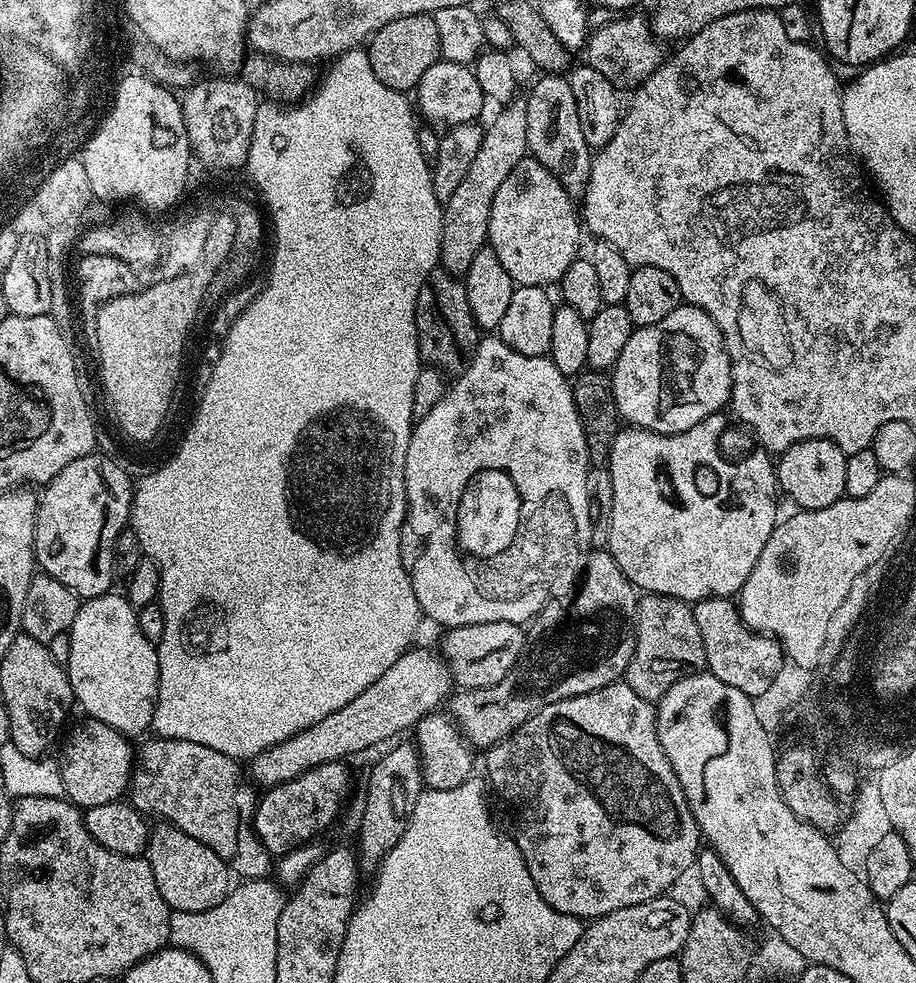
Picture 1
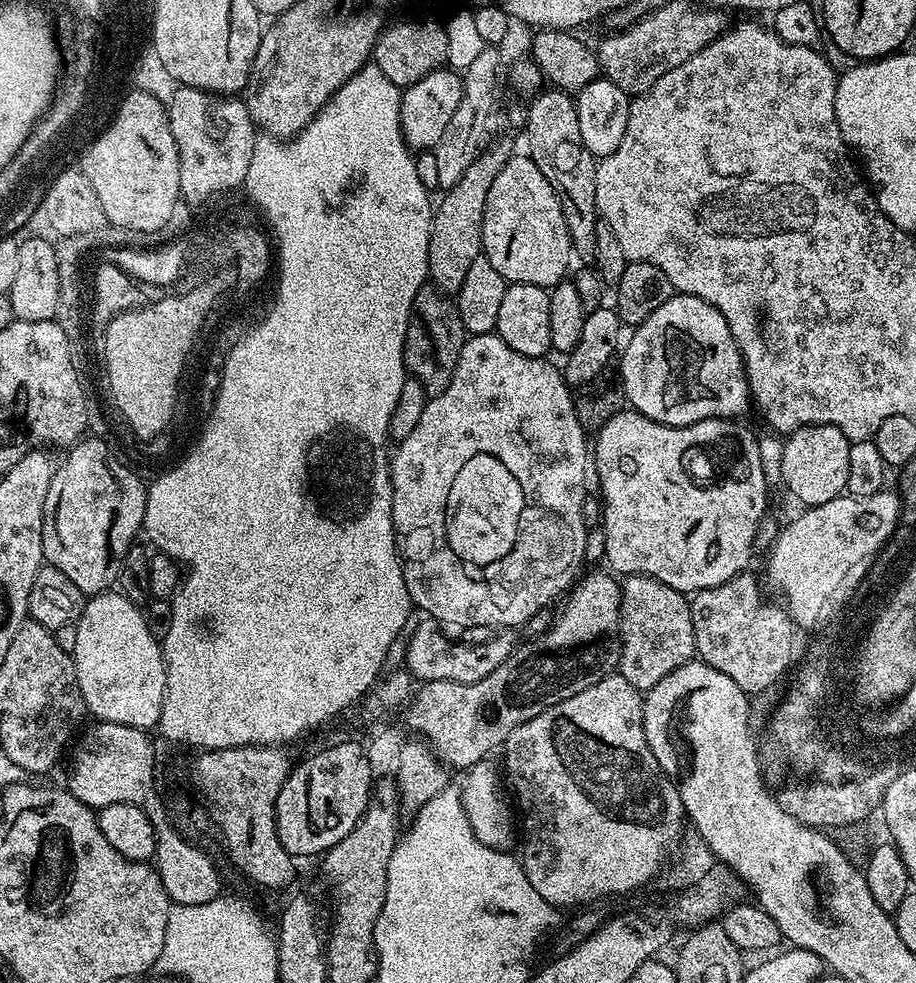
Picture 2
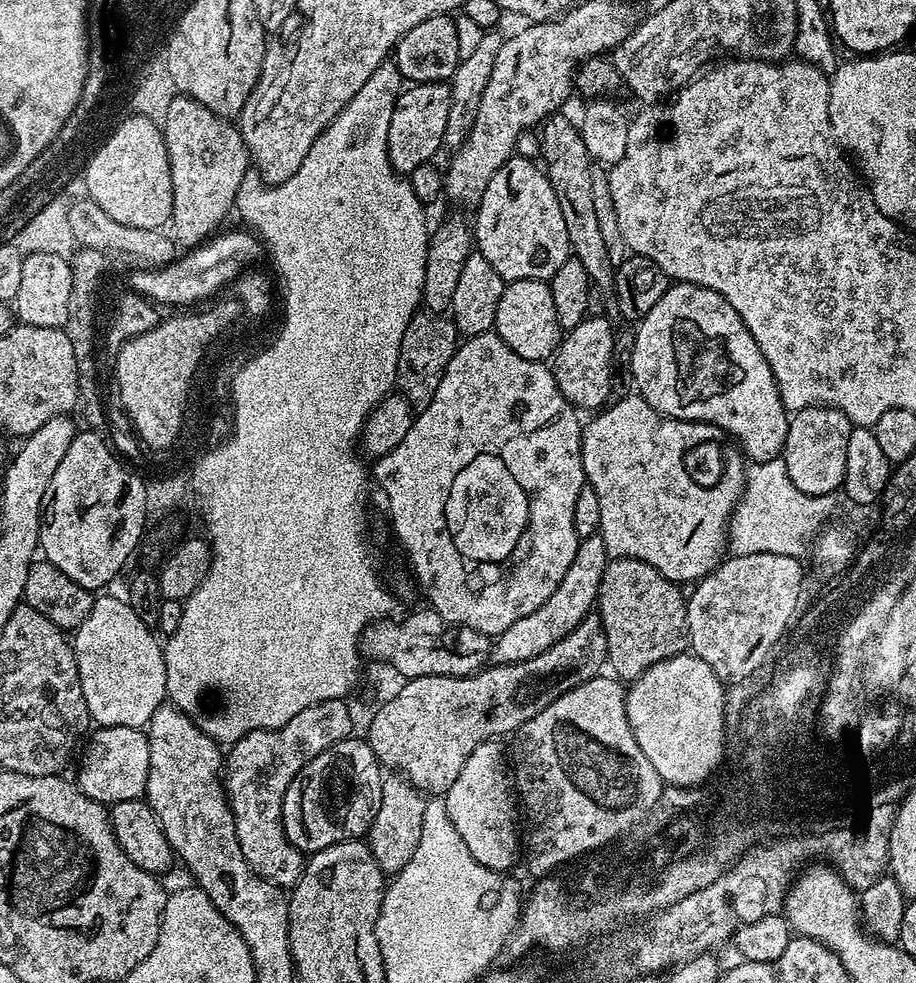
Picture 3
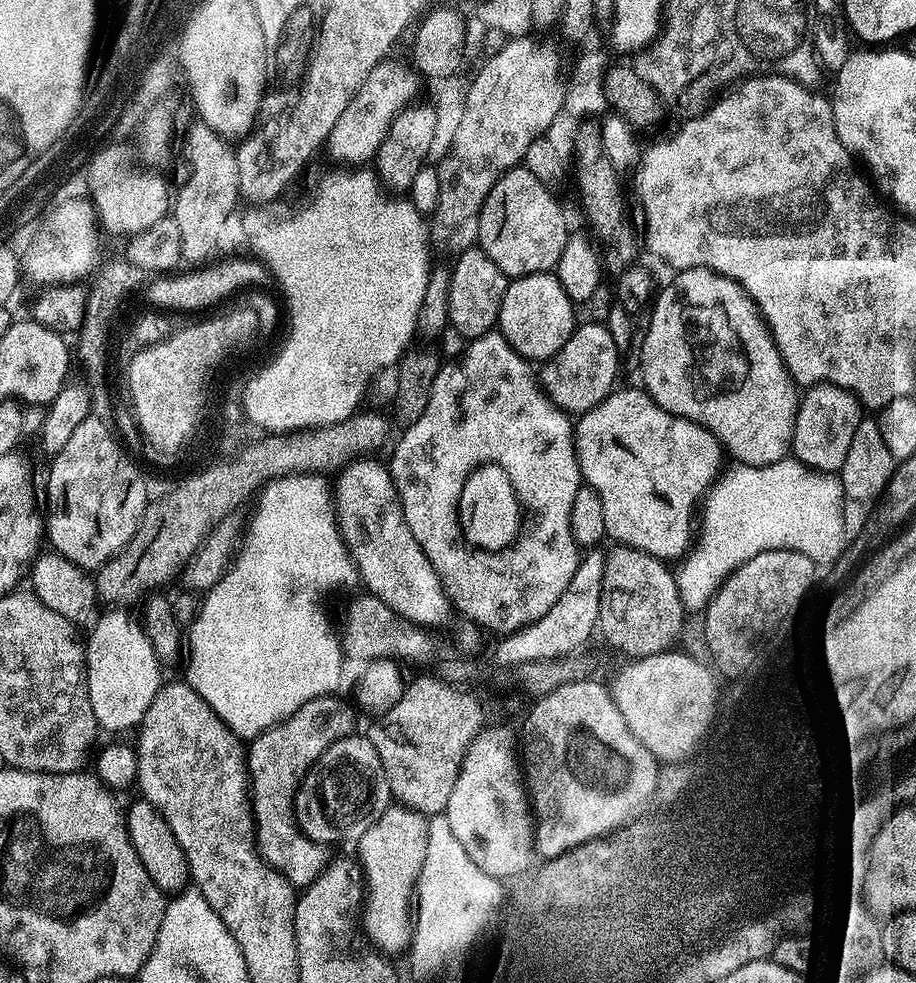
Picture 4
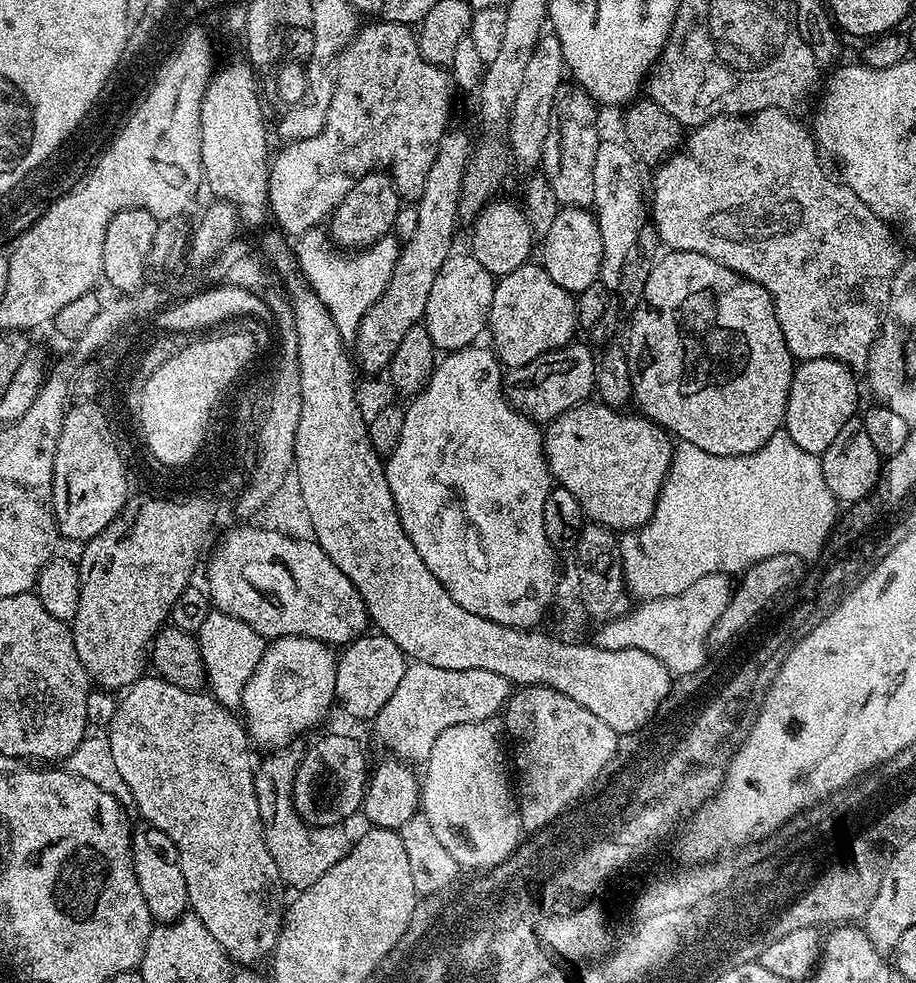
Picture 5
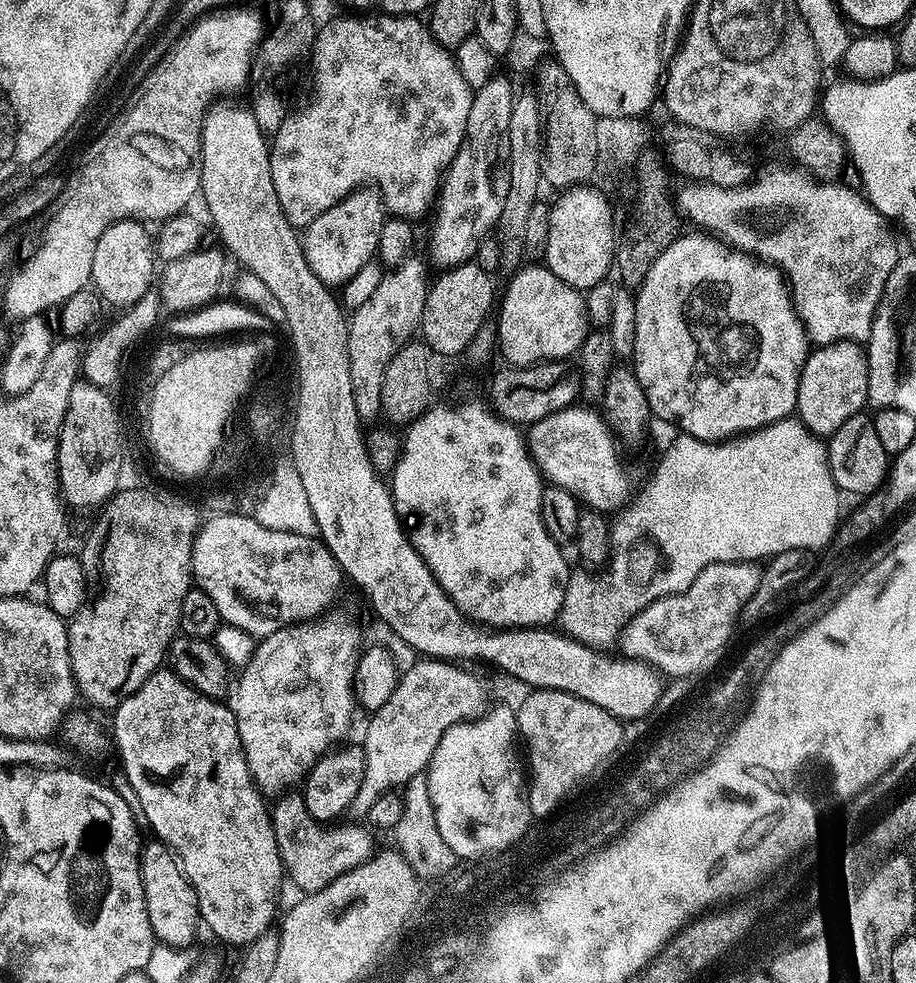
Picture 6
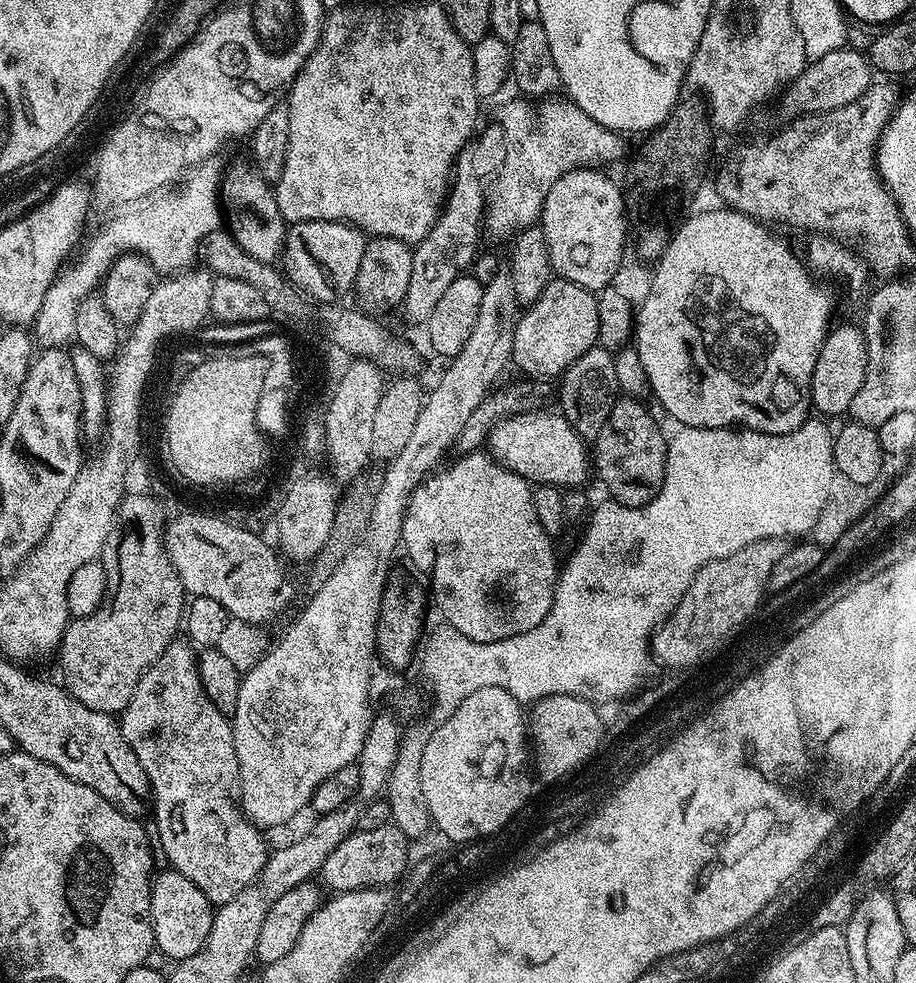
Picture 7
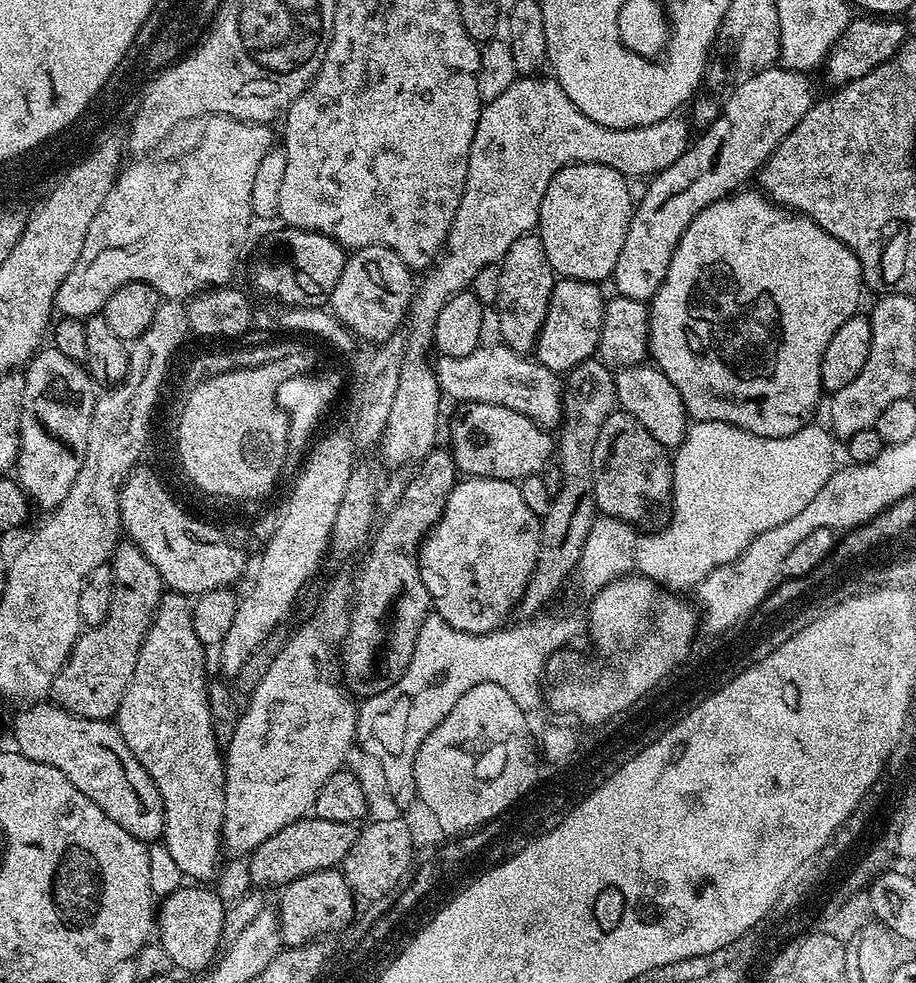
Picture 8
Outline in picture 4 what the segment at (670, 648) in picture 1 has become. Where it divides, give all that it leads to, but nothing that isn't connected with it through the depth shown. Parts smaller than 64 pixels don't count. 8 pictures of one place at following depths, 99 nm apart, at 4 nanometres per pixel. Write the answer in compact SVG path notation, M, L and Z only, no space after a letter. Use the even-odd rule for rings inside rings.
M613 543L612 549L605 551L604 569L602 570L600 612L598 632L604 635L606 643L625 652L625 657L639 658L653 656L669 649L672 636L679 630L680 622L686 617L686 609L680 593L676 591L676 579L661 559L651 556L637 548L625 544Z

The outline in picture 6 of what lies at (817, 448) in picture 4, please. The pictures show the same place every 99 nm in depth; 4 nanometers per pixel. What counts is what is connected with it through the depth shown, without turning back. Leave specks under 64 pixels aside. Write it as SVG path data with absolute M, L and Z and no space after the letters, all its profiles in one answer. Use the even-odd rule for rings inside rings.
M855 340L821 344L809 351L800 371L795 415L821 438L831 438L854 414L864 412L868 404L868 354Z

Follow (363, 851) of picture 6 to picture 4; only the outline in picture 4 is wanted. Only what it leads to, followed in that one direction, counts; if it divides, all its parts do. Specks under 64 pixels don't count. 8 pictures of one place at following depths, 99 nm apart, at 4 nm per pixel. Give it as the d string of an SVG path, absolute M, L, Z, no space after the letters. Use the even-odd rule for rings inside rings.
M329 694L306 702L293 716L261 732L246 748L252 815L256 818L256 846L266 863L300 890L322 874L330 855L325 845L308 837L296 822L298 774L307 772L333 742L353 735L352 723L356 720L353 705L338 697Z

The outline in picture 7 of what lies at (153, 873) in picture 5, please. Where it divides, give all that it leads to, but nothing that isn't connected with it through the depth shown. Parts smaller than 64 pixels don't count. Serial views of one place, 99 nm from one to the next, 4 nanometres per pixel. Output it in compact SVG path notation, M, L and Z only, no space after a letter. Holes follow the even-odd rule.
M175 870L157 871L150 894L150 918L156 939L156 948L163 952L169 961L179 962L190 958L190 954L204 947L210 934L214 905L185 876Z

